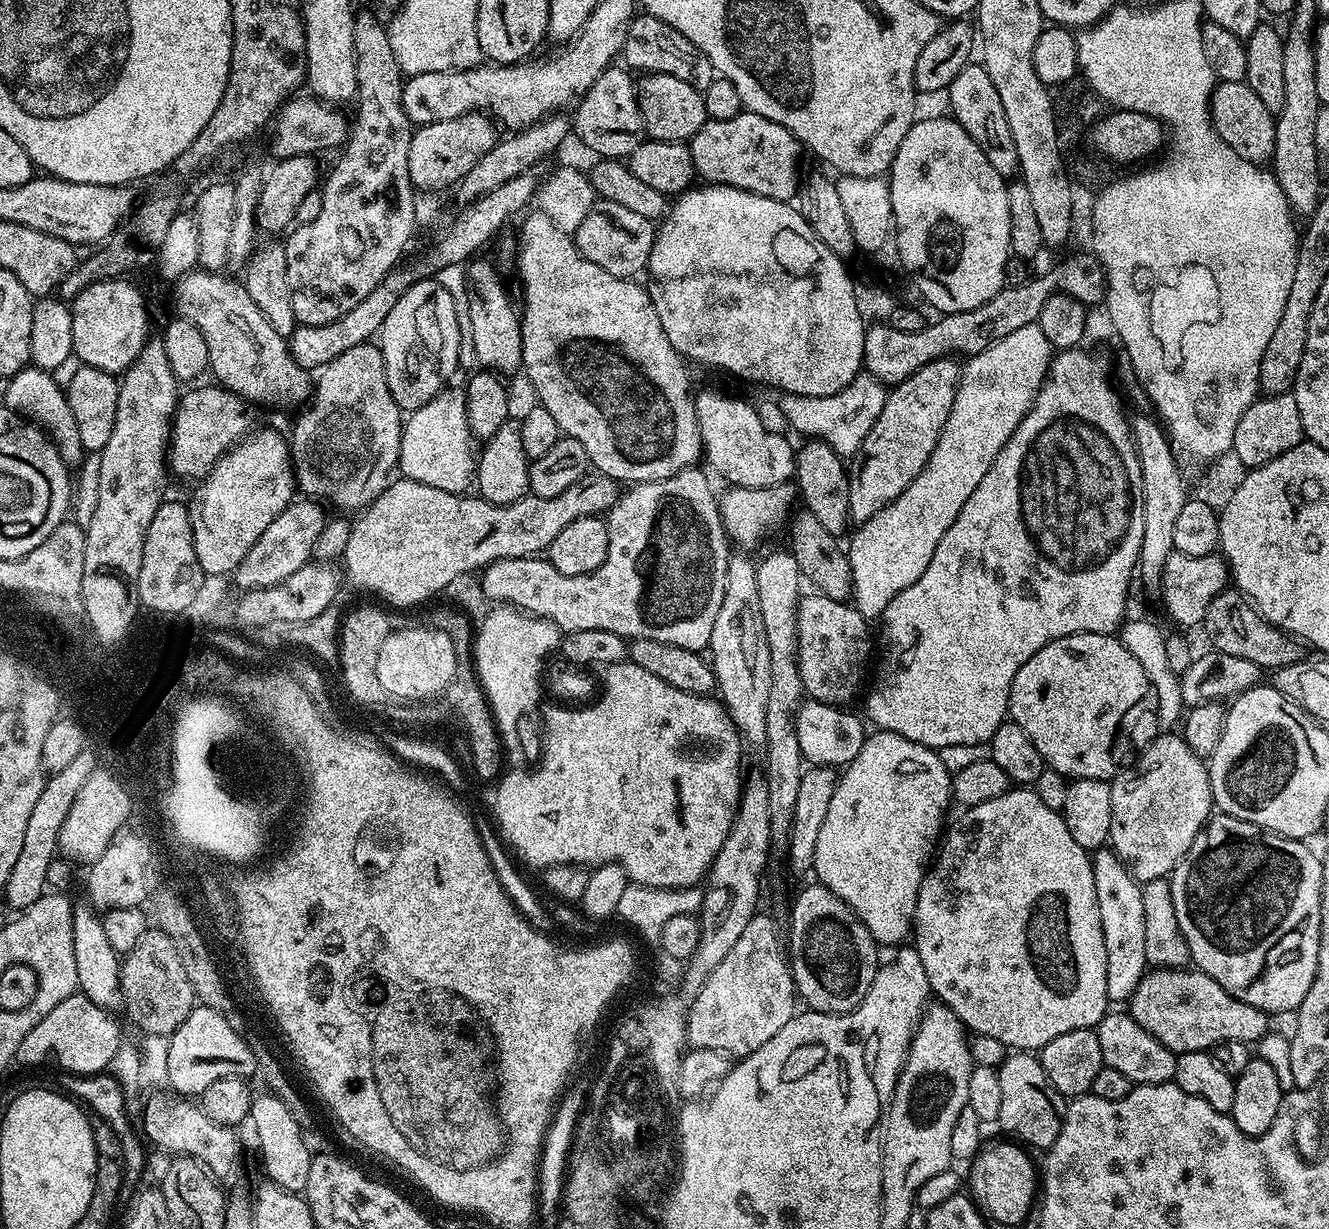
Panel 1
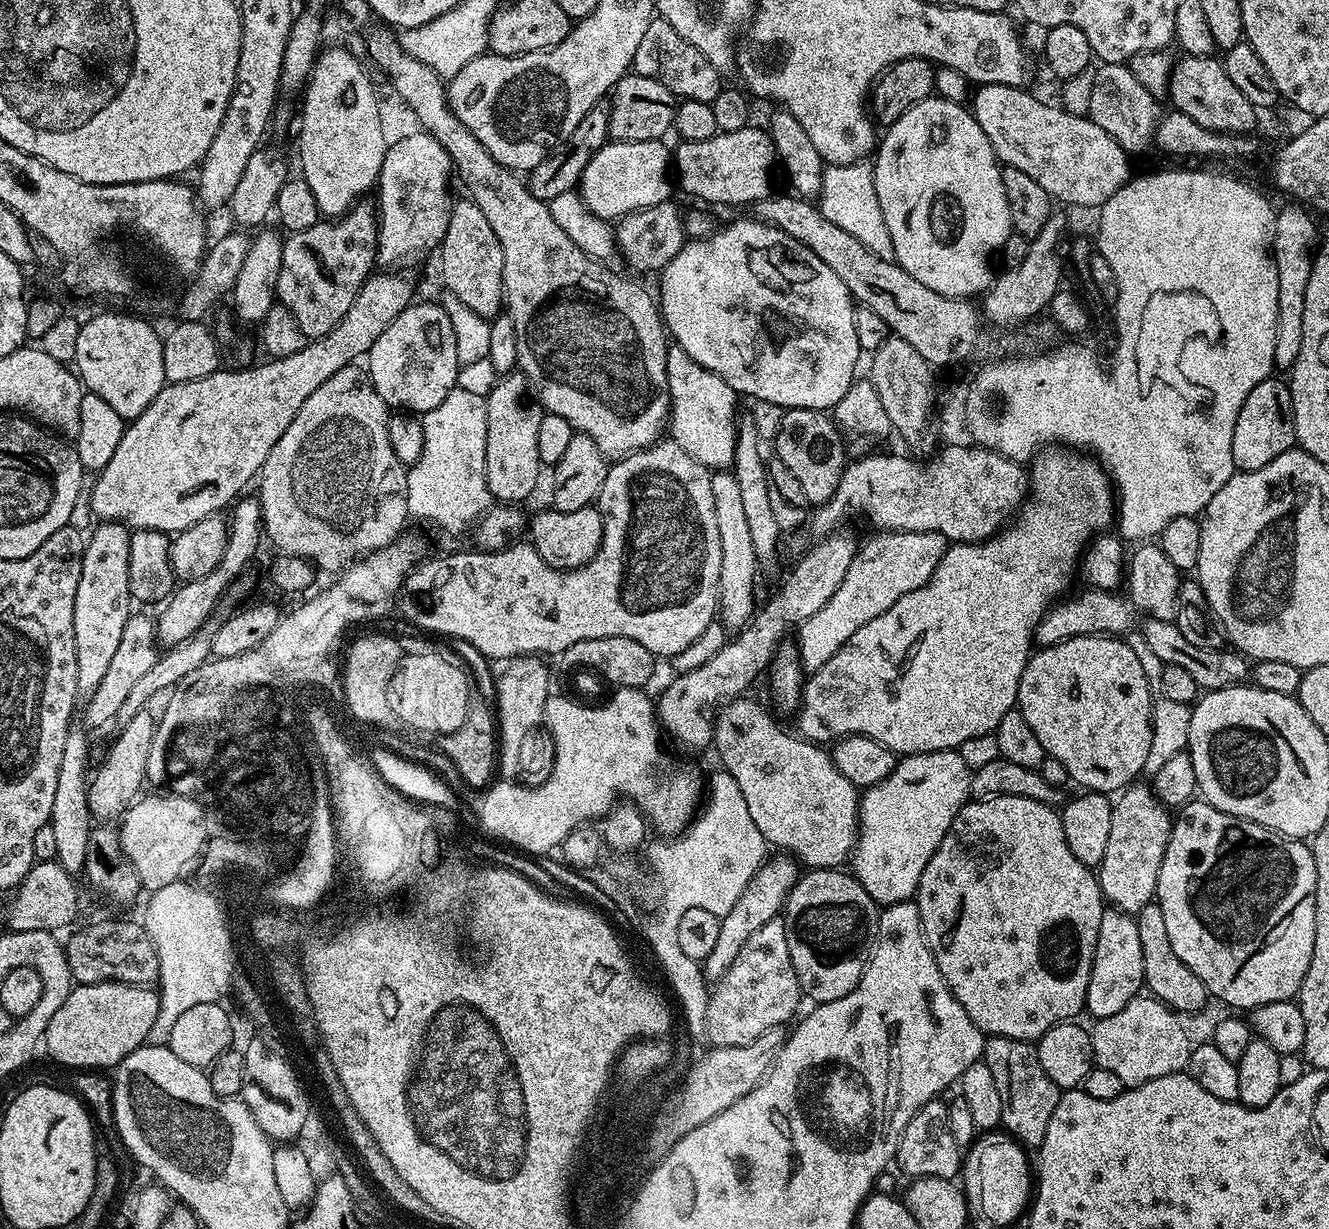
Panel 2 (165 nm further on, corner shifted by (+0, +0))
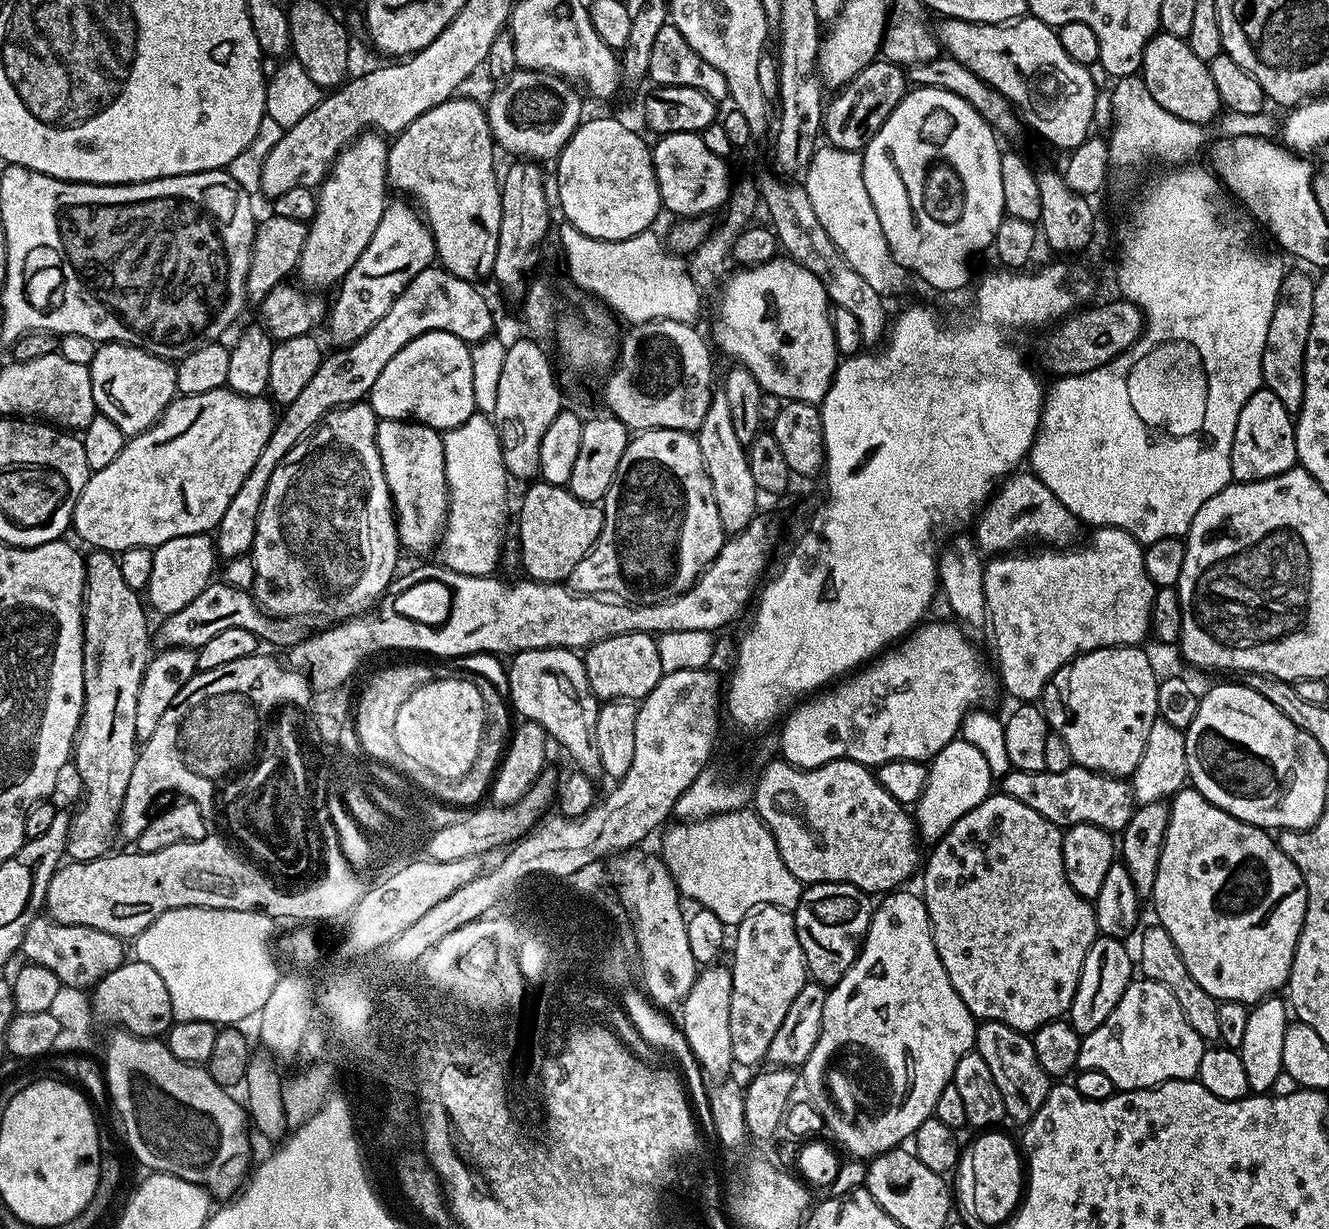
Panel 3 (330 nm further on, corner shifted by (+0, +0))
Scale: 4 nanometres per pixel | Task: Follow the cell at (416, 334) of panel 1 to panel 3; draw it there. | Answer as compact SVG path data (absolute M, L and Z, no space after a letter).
M427 332L414 338L414 342L402 347L398 354L394 354L394 358L390 358L390 363L387 364L386 370L382 370L382 374L378 374L378 382L374 382L366 400L380 420L407 420L437 430L462 426L478 412L473 391L471 347L454 334L445 332Z

